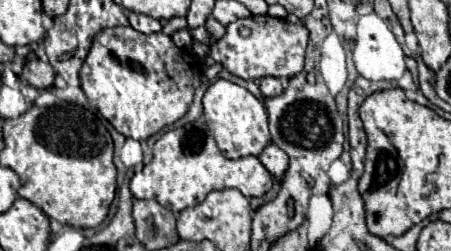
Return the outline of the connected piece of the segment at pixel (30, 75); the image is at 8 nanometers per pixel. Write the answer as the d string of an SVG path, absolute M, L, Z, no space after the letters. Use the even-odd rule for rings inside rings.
M34 58L34 60L30 60L30 62L24 64L22 78L24 78L30 86L34 86L34 88L38 88L38 90L50 88L50 86L54 84L54 76L56 76L56 74L54 74L52 66L46 64L46 62L42 62L42 60L38 60L38 58Z

